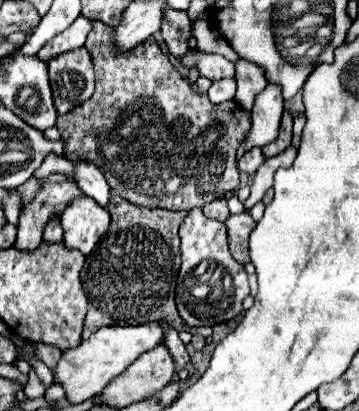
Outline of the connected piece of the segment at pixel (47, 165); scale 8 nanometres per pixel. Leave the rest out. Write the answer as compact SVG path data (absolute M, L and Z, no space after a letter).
M48 156L48 158L42 162L42 166L34 172L34 176L36 176L36 178L46 178L46 176L52 174L52 172L62 172L62 174L68 174L68 176L72 178L72 164L70 164L68 160L64 160L64 158Z

